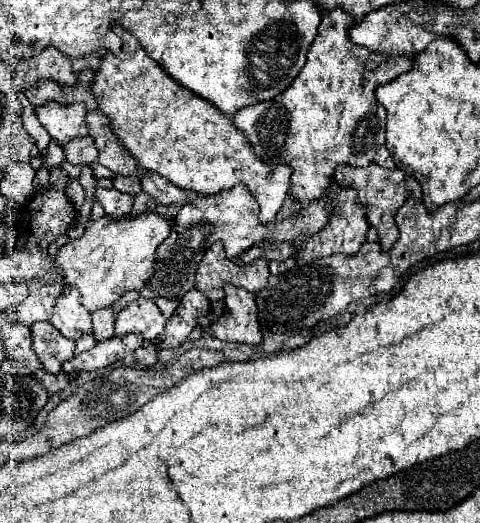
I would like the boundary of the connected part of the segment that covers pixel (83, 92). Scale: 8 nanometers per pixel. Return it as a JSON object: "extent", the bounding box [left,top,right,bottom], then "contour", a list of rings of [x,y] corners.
{"extent":[70,69,96,111],"contour":[[[90,69],[82,71],[78,75],[78,83],[76,83],[76,87],[72,89],[72,95],[70,95],[72,101],[84,103],[88,111],[96,109],[96,99],[94,99],[94,95],[90,95],[90,81],[92,81],[92,77],[94,77],[94,73]]]}

